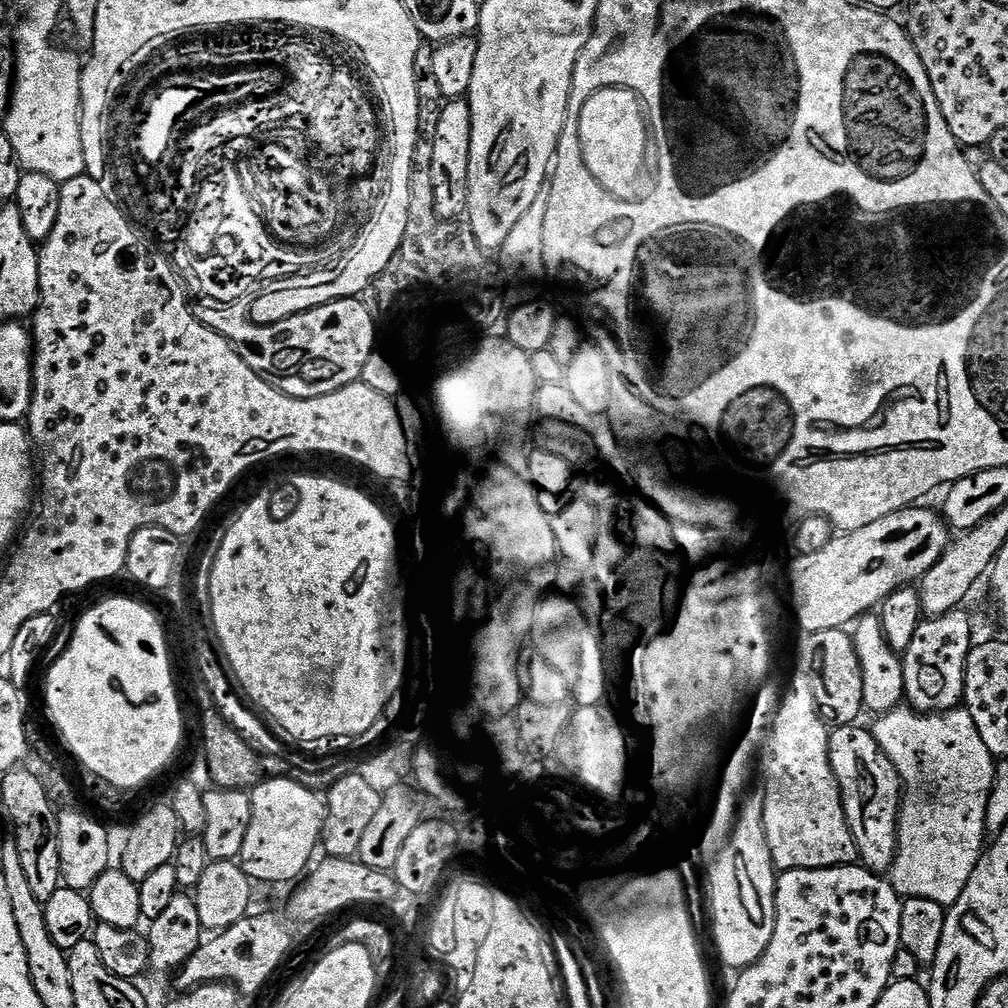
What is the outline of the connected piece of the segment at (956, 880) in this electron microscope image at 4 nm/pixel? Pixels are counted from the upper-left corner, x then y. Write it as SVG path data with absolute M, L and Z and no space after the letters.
M901 706L883 713L877 720L880 721L871 725L870 731L902 777L898 846L896 860L890 869L891 886L900 897L909 900L926 898L945 906L956 904L986 851L987 804L995 782L997 761L986 742L982 742L982 734L978 734L974 718L970 718L963 706L935 714Z

